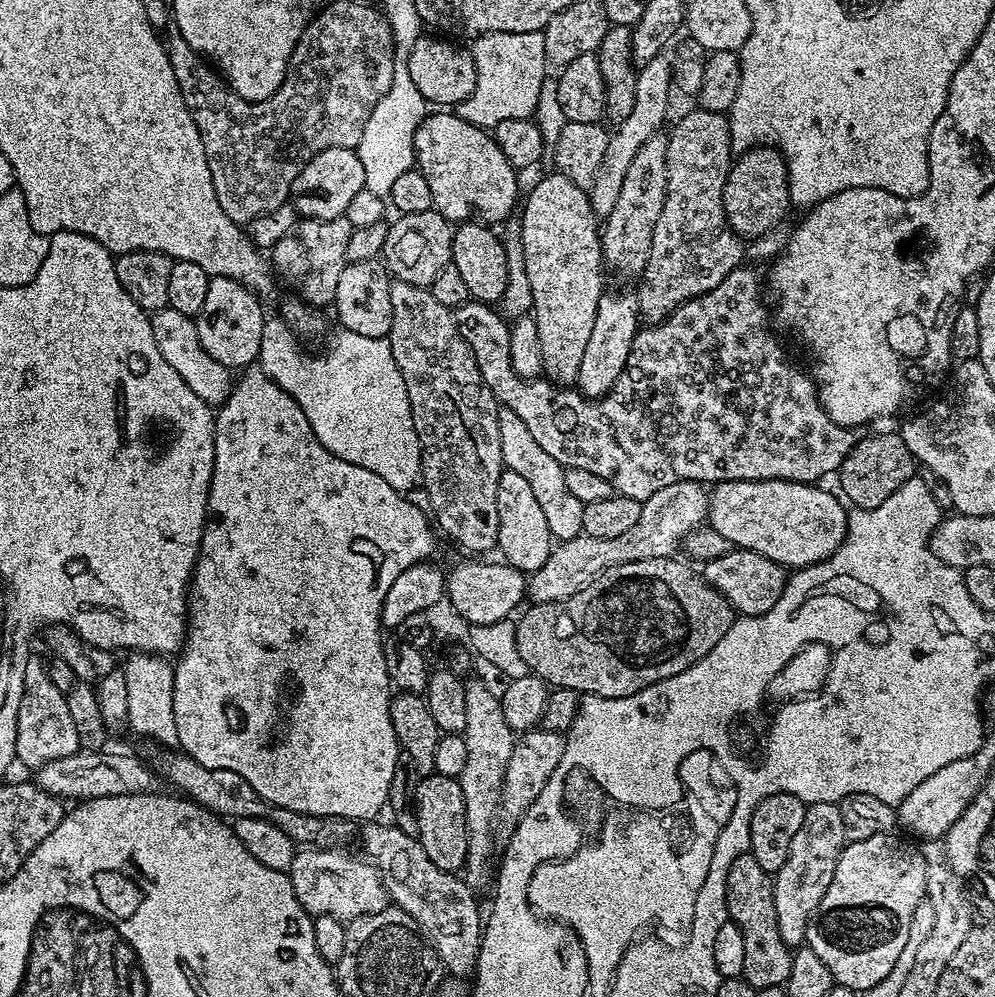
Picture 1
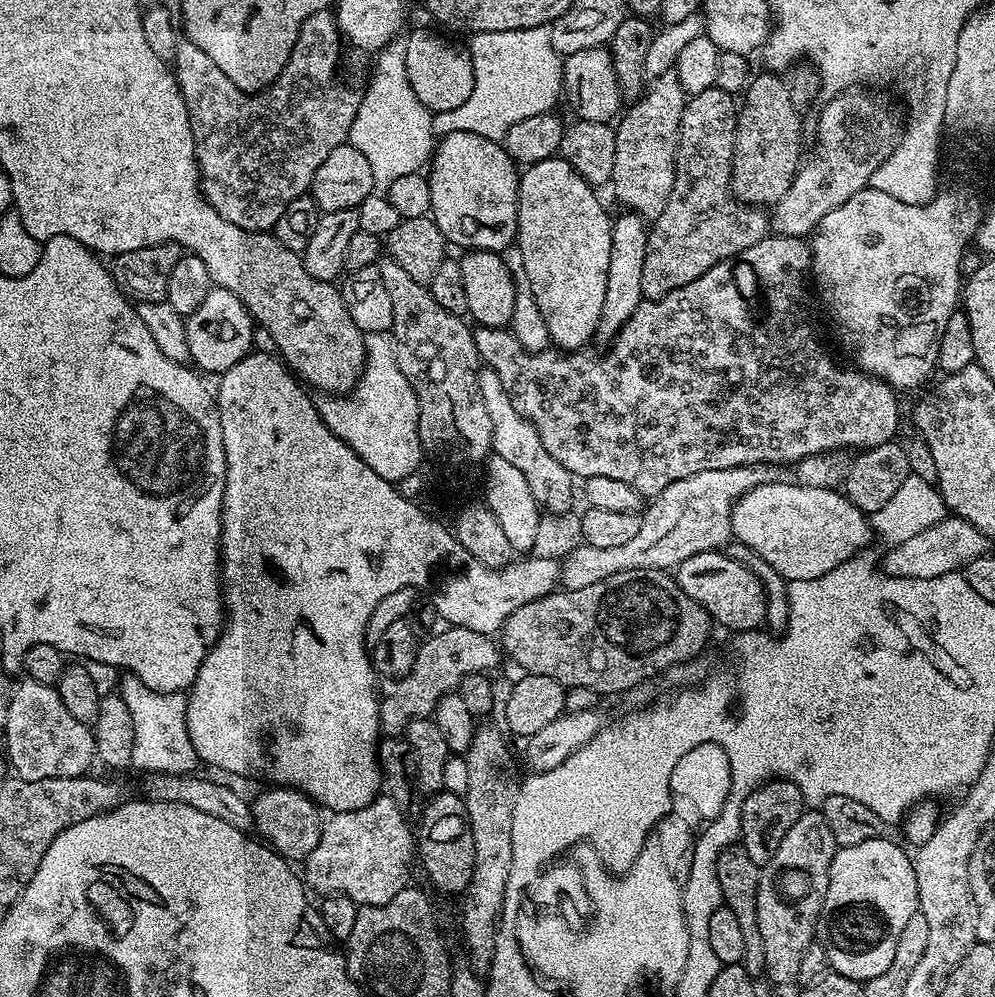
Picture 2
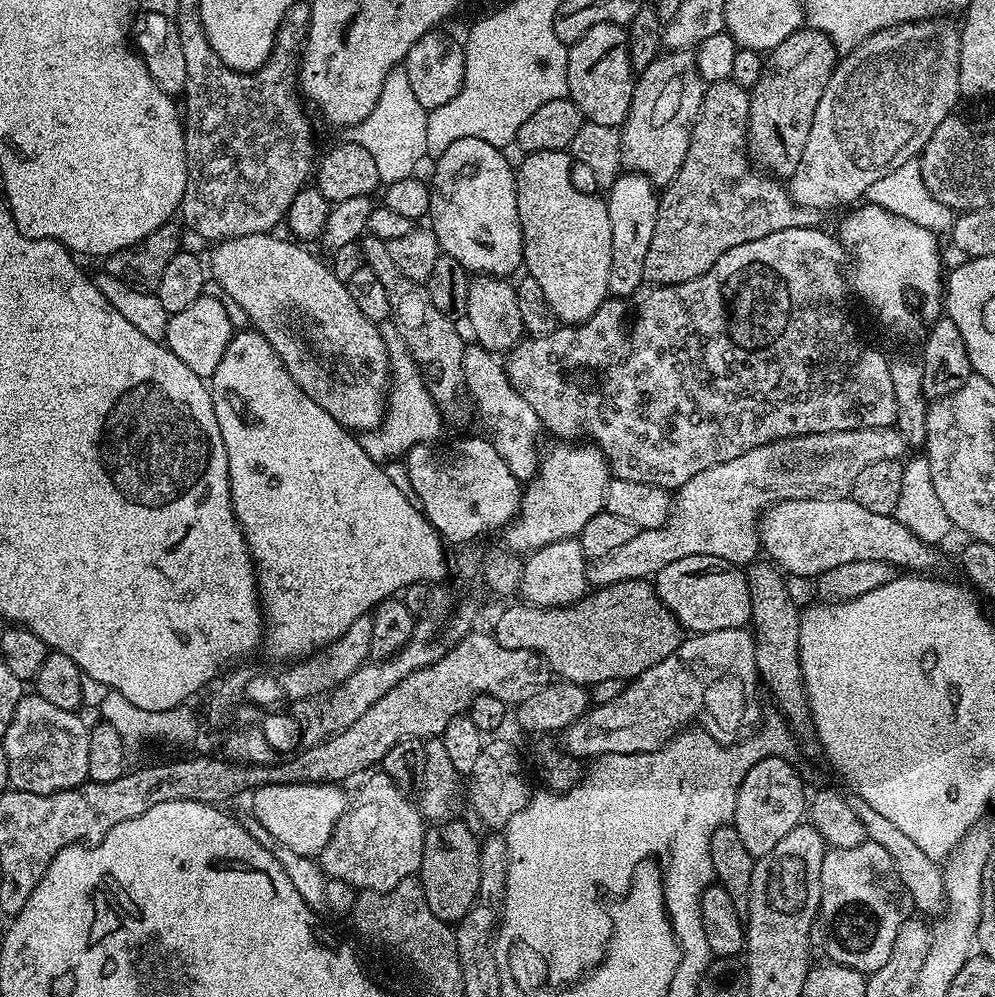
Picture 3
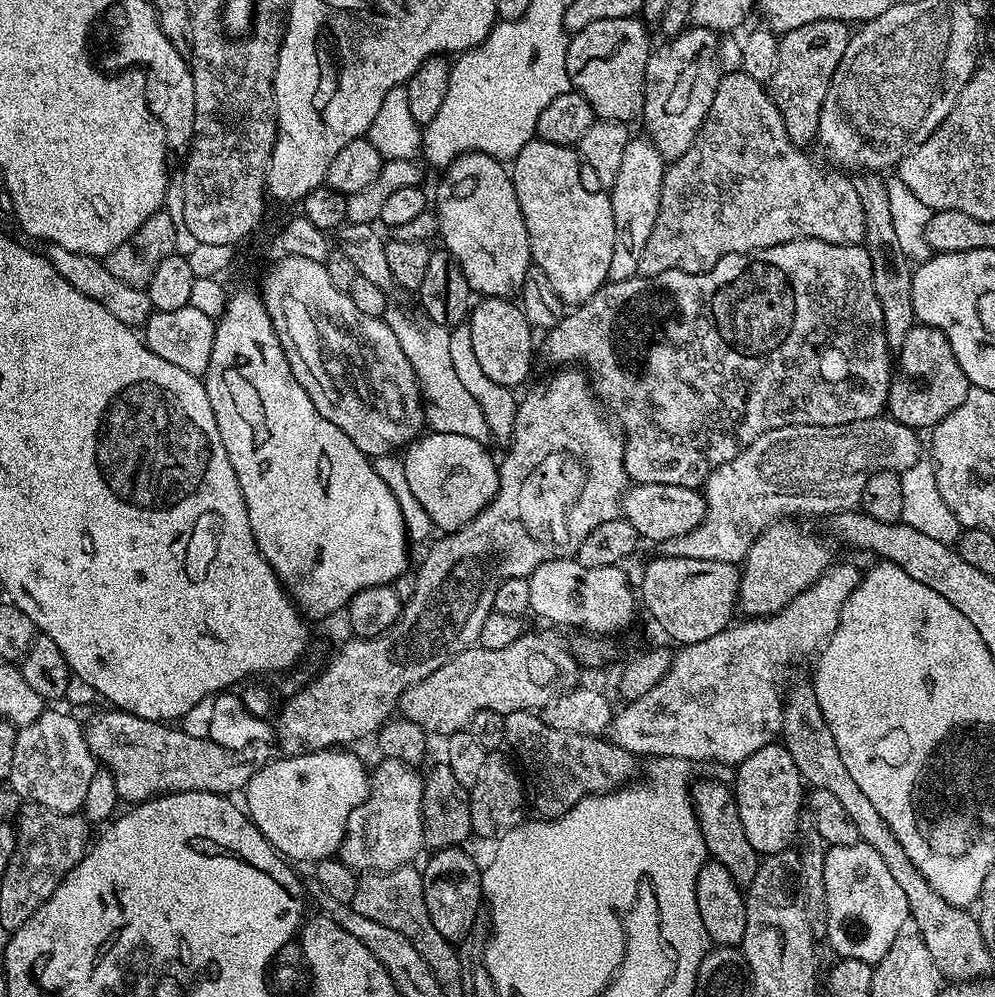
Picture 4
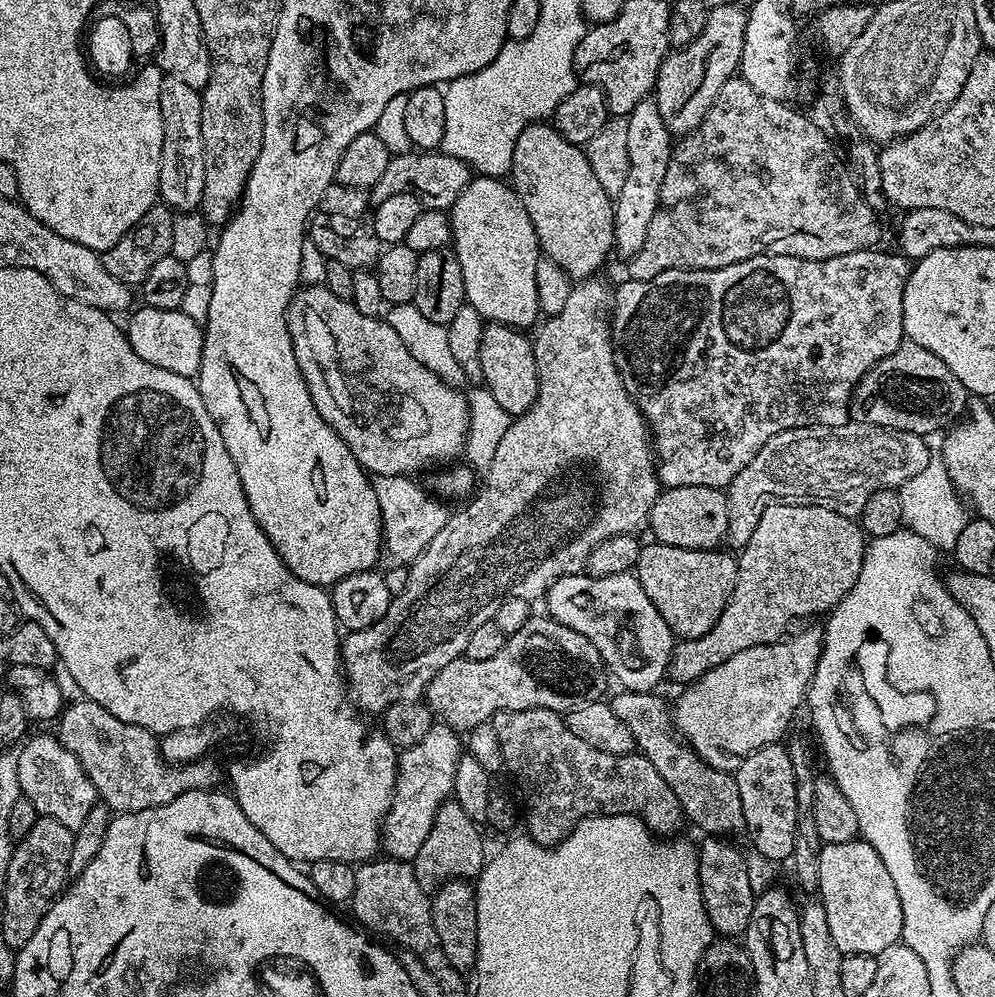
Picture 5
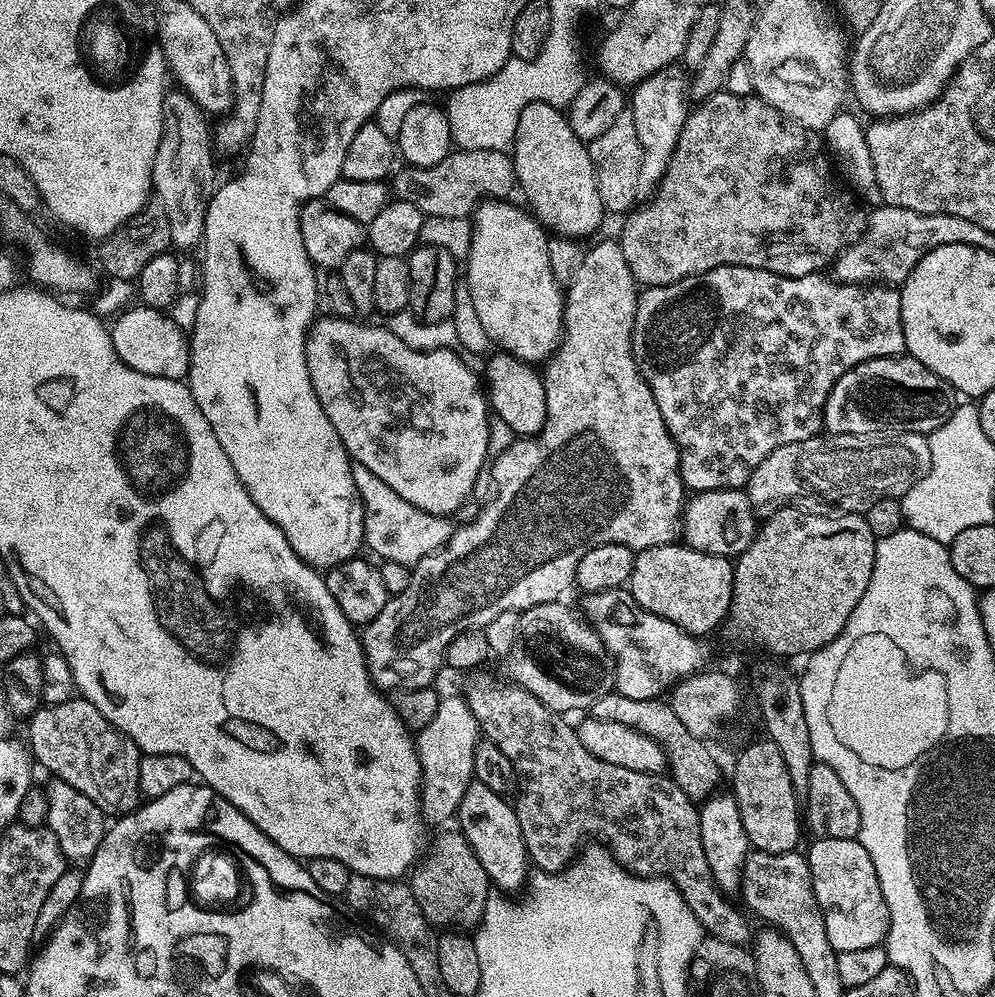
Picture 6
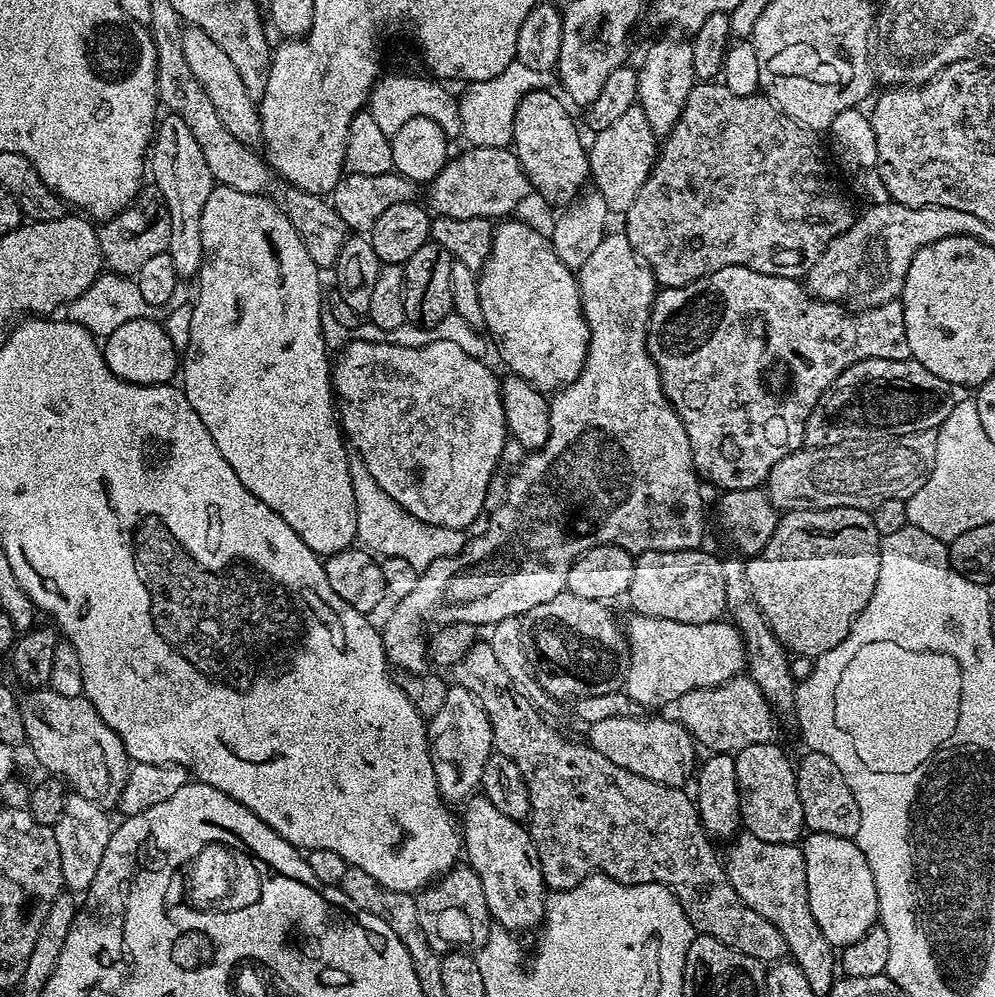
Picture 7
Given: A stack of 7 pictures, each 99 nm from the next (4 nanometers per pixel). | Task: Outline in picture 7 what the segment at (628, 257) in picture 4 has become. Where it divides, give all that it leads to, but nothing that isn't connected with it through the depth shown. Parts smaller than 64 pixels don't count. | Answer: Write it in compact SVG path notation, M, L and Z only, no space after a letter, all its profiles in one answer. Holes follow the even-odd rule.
M676 38L680 40L660 40L657 44L652 44L648 48L648 57L644 60L644 65L639 65L638 71L640 73L640 77L638 78L638 94L636 95L637 101L642 110L646 110L646 118L650 118L650 126L654 130L654 134L658 138L663 138L667 136L668 131L676 125L678 122L678 118L682 114L682 110L684 109L684 103L686 102L686 98L691 94L692 87L698 83L696 79L696 75L694 74L694 50L692 49L691 43L687 39L684 38Z

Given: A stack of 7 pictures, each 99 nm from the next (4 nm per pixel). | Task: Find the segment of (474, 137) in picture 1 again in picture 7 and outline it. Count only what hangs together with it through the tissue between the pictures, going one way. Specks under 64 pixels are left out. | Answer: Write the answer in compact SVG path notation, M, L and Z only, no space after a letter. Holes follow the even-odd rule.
M504 218L495 225L492 249L478 276L478 302L482 302L483 327L488 328L487 335L494 341L495 351L496 348L500 351L511 375L521 376L539 392L552 394L565 384L574 382L584 369L584 360L588 356L588 323L584 321L580 305L577 273L567 268L558 254L554 254L552 241L545 233L543 236L516 219Z

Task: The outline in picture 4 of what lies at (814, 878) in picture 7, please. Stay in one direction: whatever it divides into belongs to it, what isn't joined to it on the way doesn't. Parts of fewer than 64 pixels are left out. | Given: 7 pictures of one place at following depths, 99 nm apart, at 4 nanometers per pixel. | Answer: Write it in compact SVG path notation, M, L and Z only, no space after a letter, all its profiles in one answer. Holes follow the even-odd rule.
M863 842L829 847L825 854L825 890L827 946L837 952L837 957L879 964L910 920L906 894L890 874L890 866L882 862L882 854Z

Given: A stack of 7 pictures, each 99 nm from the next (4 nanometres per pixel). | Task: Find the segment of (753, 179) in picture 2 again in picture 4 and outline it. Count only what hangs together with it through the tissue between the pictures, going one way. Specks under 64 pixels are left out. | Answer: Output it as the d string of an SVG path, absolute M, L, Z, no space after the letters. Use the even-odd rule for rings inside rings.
M842 20L810 22L779 37L778 62L770 81L770 95L782 114L786 134L794 143L808 146L811 140L813 143L817 139L822 102L826 102L826 90L830 90L834 70L838 70L838 62L842 62L842 54L846 54L849 39L849 25Z

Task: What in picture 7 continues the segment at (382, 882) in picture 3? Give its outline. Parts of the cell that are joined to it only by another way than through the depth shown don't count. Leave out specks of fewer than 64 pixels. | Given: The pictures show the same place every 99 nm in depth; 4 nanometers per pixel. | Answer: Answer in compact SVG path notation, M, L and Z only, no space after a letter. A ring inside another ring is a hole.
M459 686L449 687L446 702L427 721L428 749L432 755L434 778L445 801L467 801L480 788L483 766L494 753L492 727L486 710L470 694L470 690Z

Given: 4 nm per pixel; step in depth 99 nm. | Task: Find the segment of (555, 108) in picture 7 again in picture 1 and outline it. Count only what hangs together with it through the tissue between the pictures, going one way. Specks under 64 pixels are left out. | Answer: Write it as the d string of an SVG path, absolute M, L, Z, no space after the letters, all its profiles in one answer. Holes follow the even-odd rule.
M552 170L549 176L544 176L528 192L528 197L523 197L522 211L520 216L520 233L518 239L522 250L524 251L524 261L526 262L526 274L530 278L530 294L532 295L531 315L536 318L538 326L538 342L542 346L542 366L544 367L543 375L551 380L557 386L572 386L576 384L578 378L578 366L582 366L582 353L586 351L586 345L590 342L590 334L594 331L594 314L598 314L598 302L602 299L606 291L604 285L604 272L606 265L604 262L604 245L600 243L600 233L602 231L601 221L592 209L592 203L585 189L579 188L570 178L559 170Z

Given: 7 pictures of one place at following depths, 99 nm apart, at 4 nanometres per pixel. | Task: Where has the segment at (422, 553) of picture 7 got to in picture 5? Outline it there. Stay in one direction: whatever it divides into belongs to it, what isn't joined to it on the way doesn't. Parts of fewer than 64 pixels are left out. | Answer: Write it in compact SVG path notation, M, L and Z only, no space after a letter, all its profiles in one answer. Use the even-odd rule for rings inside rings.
M376 475L371 477L372 489L378 498L380 517L383 519L382 540L393 559L408 564L420 556L446 524L449 511L437 497L420 487L409 476Z

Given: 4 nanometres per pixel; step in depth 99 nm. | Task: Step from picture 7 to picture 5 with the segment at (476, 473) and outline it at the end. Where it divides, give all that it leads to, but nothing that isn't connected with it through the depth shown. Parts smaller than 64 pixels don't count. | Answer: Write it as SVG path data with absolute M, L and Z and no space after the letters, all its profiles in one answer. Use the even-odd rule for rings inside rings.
M323 283L301 287L288 304L288 329L294 346L294 358L310 390L310 398L329 426L346 442L350 454L358 458L364 471L376 475L411 477L423 468L447 465L465 451L468 438L470 405L459 387L447 384L434 374L394 334L387 319L362 314L352 305L332 294Z

